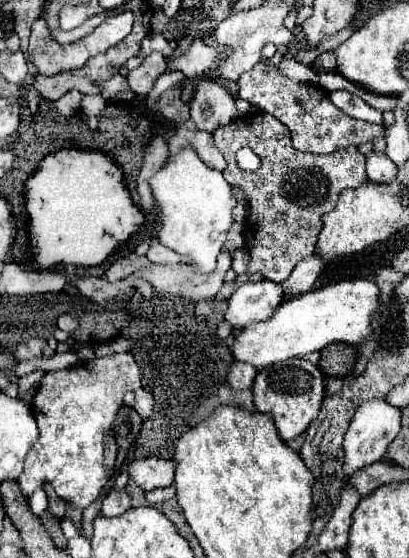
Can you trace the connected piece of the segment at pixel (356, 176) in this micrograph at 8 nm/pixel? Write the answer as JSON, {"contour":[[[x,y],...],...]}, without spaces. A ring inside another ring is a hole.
{"contour":[[[267,112],[237,118],[233,124],[217,128],[213,138],[227,160],[225,180],[239,188],[249,202],[245,234],[251,254],[249,276],[261,274],[273,282],[287,280],[295,264],[315,252],[321,218],[335,208],[339,194],[345,188],[359,188],[367,182],[365,156],[355,146],[327,156],[299,152],[291,146],[291,134],[285,124]]]}

